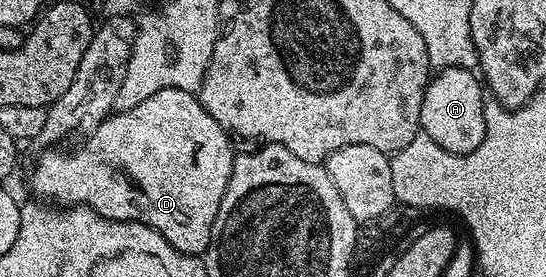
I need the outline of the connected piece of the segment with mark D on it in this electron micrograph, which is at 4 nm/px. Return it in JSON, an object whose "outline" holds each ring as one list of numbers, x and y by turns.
{"outline":[[186,89,158,91,158,95,150,95,150,99,138,103,138,107,113,112,103,123,95,126,91,132,92,134,73,153,63,153,60,147,48,147,43,150,44,154,37,159,36,166,32,169,32,189,40,196,37,198,48,203,55,203,60,207,84,204,89,209,95,209,98,215,102,215,111,221,141,221,143,225,158,230,166,239,166,243,170,243,170,247,193,255,205,253,210,243,214,219,218,215,218,207,222,207,222,199,226,195,226,187,230,183,234,148,232,149,233,138,228,130,217,123,214,115,210,115,206,111,206,107,202,107,199,96,195,92]]}

